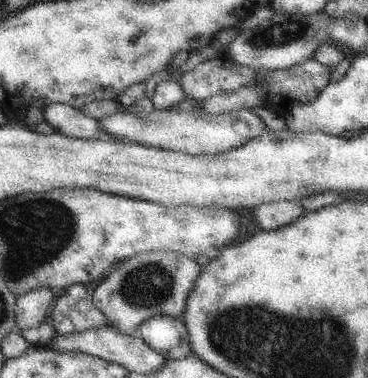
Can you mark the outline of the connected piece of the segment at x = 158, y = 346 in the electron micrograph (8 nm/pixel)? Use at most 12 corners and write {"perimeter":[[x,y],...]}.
{"perimeter":[[154,316],[136,335],[165,360],[194,354],[179,318]]}

